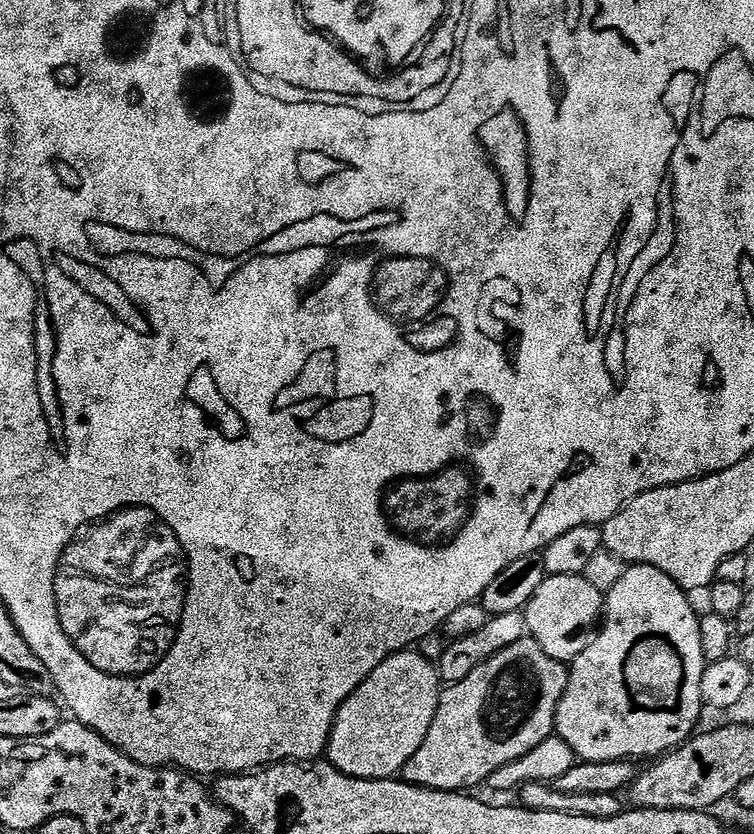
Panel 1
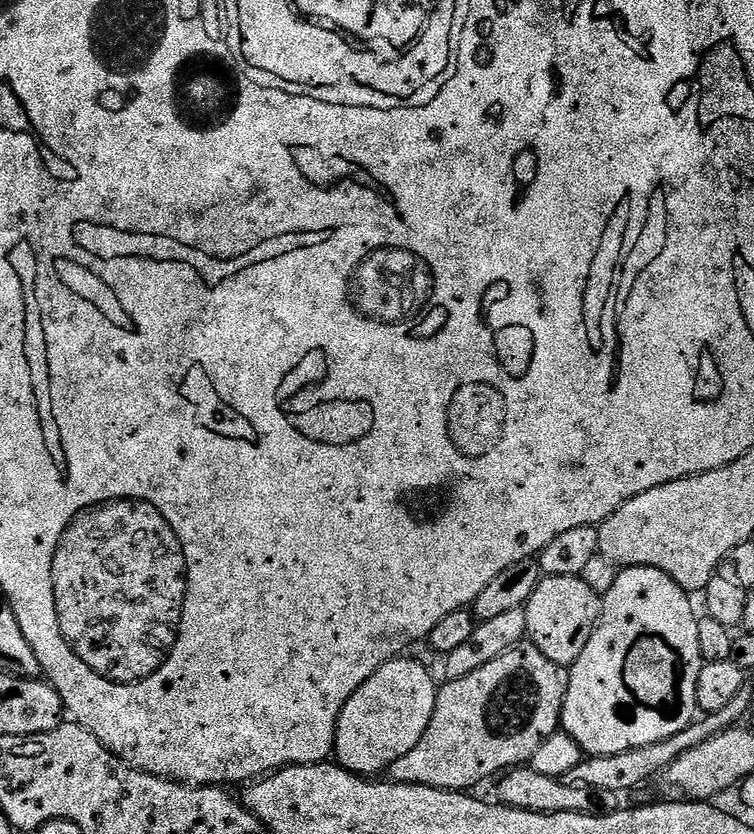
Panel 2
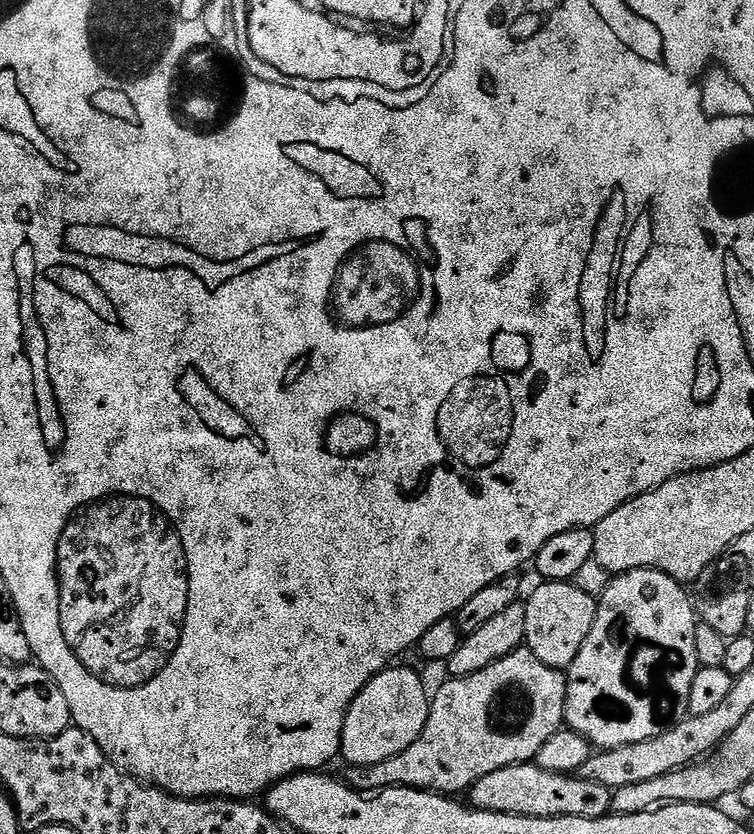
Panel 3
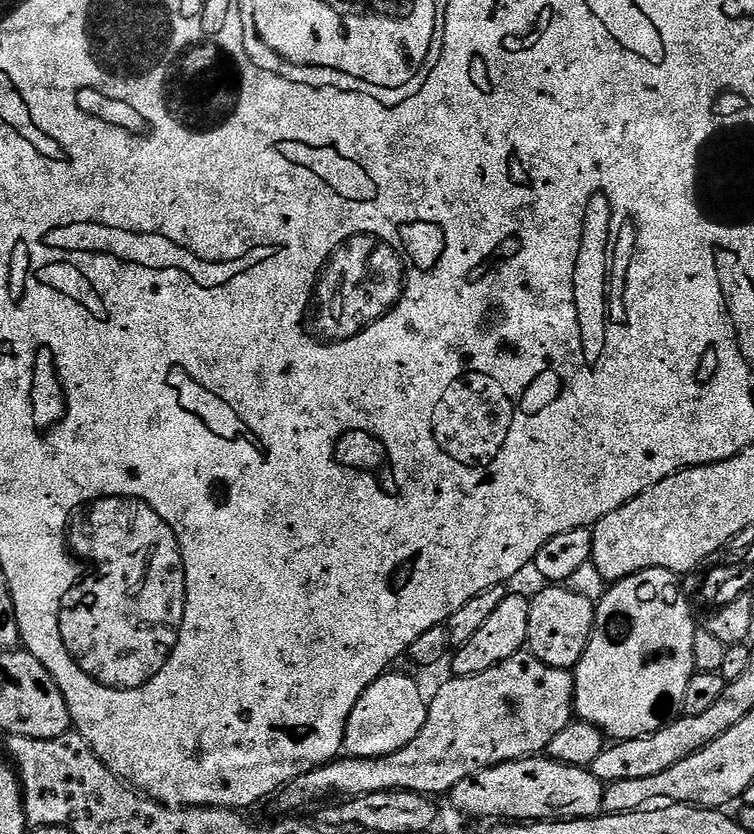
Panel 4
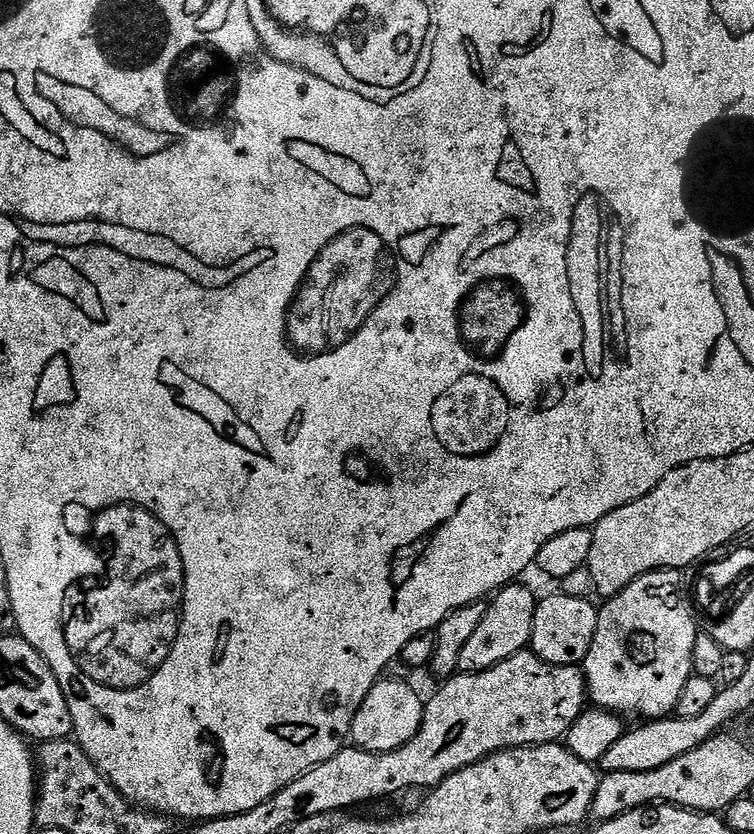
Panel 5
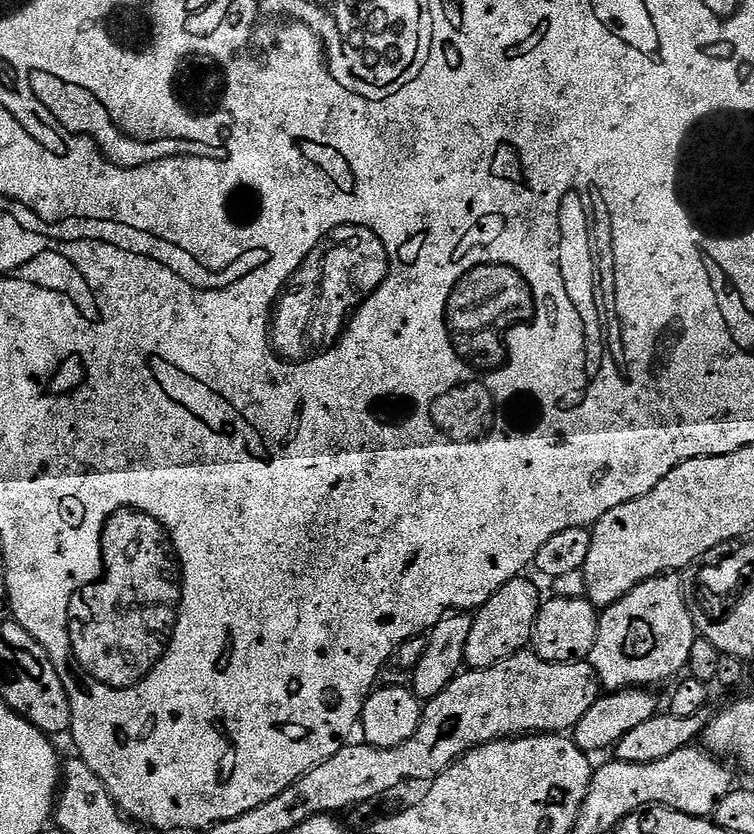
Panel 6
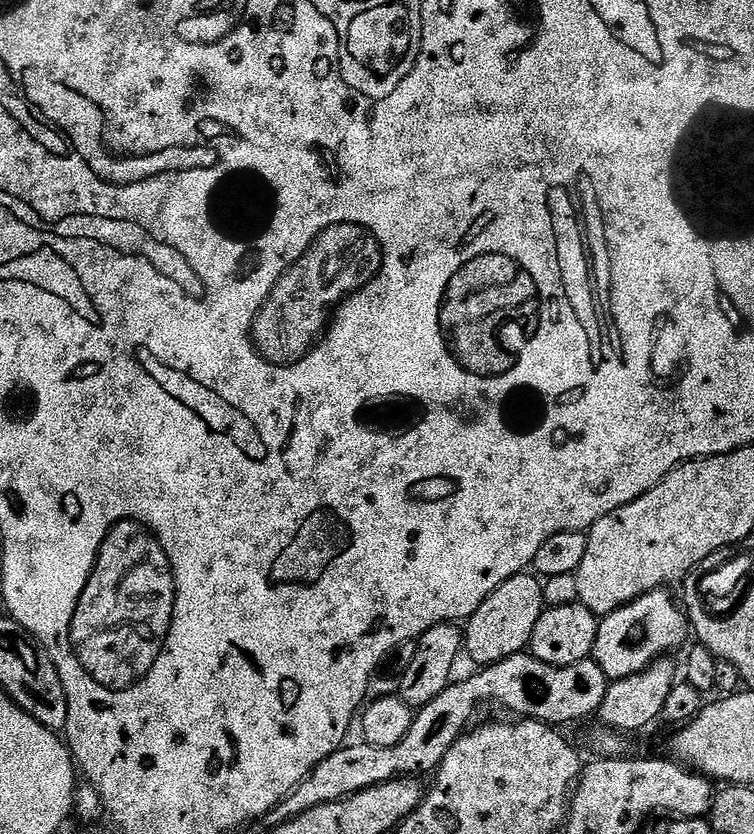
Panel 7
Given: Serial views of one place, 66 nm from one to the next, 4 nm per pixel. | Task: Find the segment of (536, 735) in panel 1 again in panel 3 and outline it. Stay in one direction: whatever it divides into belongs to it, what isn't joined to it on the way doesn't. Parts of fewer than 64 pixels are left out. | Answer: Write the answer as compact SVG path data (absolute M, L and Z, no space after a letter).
M522 646L517 652L512 652L506 658L486 666L486 670L478 670L478 674L457 676L445 679L445 681L445 684L437 692L434 692L434 695L431 697L428 706L428 721L422 730L422 734L418 734L415 742L410 746L406 746L406 750L402 750L402 754L398 754L394 758L386 758L386 762L378 762L365 768L349 767L347 769L349 771L348 776L346 775L347 783L351 784L353 788L357 788L359 792L380 792L383 788L402 787L421 788L423 792L438 792L441 794L467 793L473 784L478 783L482 778L486 778L486 774L494 774L494 770L502 770L506 766L527 764L535 761L537 754L542 750L542 746L546 746L546 742L550 742L550 738L554 738L554 734L565 727L564 711L566 710L568 677L561 669L546 666L546 662L541 662L540 659L534 658L534 654L527 646Z

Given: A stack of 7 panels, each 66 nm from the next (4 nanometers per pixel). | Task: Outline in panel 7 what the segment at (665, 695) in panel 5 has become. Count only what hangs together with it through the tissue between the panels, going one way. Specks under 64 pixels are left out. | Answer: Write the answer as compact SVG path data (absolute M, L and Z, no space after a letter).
M657 590L631 600L599 621L592 656L608 675L609 681L621 680L646 670L656 660L667 657L690 636L688 617L681 605L672 601L671 591Z

